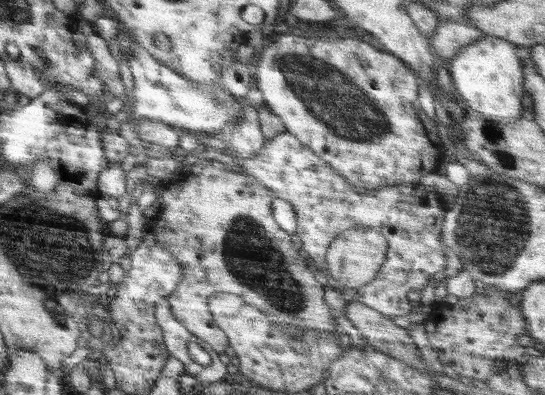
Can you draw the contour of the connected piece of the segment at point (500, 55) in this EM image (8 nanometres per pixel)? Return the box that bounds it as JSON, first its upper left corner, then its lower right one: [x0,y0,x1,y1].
[449,34,524,120]

